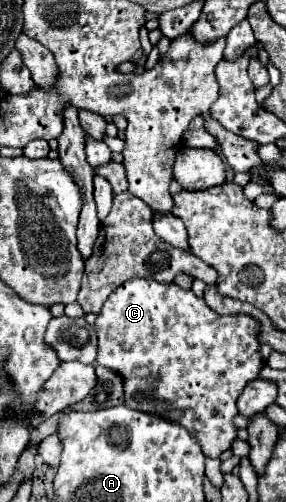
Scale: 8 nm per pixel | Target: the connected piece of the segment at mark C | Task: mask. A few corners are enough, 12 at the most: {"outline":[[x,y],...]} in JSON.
{"outline":[[134,278],[96,318],[126,406],[236,440],[258,322]]}

